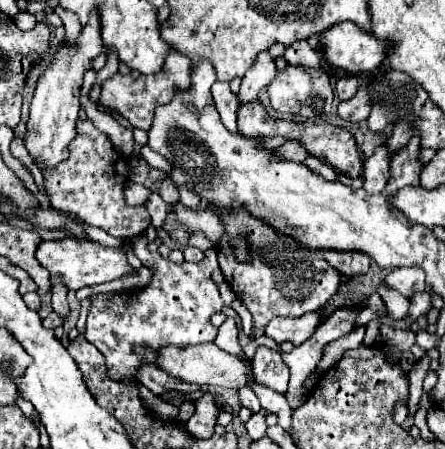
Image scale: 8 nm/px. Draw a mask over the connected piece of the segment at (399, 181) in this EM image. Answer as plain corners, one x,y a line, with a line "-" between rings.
418,131
412,135
408,145
400,151
394,153
392,159
392,177
390,183
386,185
386,195
390,197
394,191
406,187
406,185
420,185
420,171
422,171
422,161
420,161
420,135

